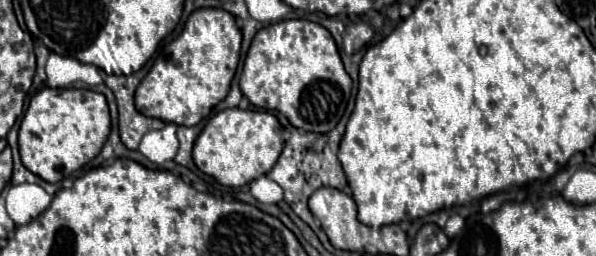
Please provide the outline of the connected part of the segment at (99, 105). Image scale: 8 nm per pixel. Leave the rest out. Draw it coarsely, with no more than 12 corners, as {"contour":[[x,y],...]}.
{"contour":[[43,88],[19,154],[47,182],[91,162],[111,128],[95,90]]}

